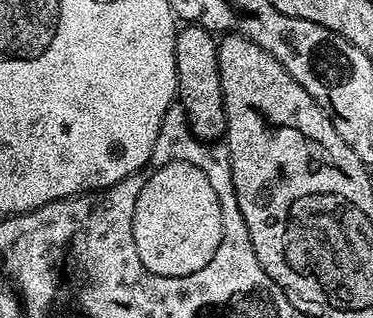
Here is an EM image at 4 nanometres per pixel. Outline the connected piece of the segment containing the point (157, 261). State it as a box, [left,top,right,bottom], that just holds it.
[131,163,245,275]

